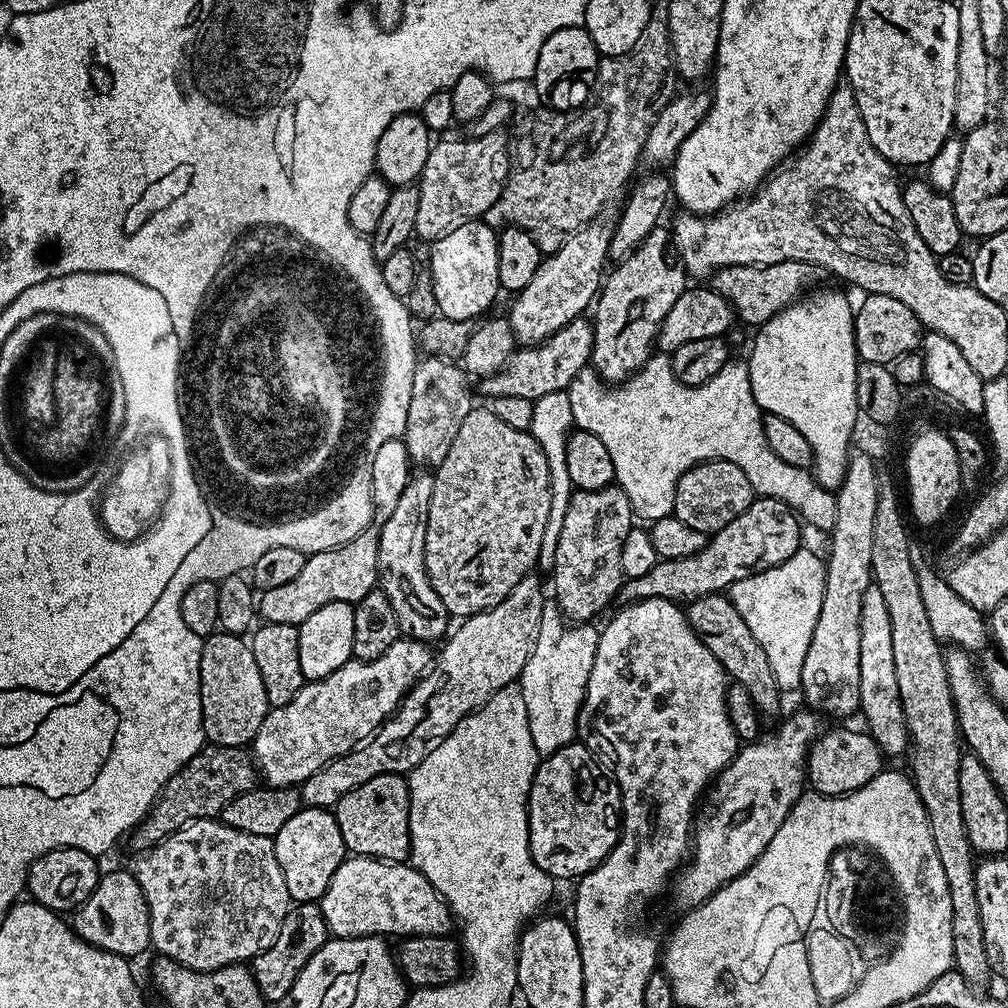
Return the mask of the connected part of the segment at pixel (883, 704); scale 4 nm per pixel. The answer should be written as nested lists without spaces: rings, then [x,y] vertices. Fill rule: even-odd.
[[[875,586],[868,588],[864,595],[862,618],[862,650],[860,669],[862,670],[862,690],[860,691],[860,712],[868,725],[867,731],[876,740],[885,757],[900,756],[909,751],[908,727],[904,721],[902,702],[898,694],[898,678],[894,674],[894,650],[890,646],[890,614],[886,614],[886,602],[882,590]]]

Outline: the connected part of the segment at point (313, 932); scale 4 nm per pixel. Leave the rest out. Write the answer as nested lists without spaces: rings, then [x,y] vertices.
[[[296,902],[289,907],[286,918],[282,918],[282,930],[278,930],[278,938],[263,952],[257,953],[250,961],[252,976],[258,982],[258,990],[264,995],[269,1005],[275,1006],[294,986],[298,974],[314,958],[324,943],[330,938],[326,918],[323,917],[319,903]]]

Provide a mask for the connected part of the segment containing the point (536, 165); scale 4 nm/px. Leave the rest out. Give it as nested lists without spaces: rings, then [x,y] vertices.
[[[653,7],[652,19],[646,30],[642,30],[642,38],[636,47],[624,56],[606,56],[601,59],[598,87],[581,108],[572,108],[569,112],[540,110],[544,112],[534,113],[525,122],[520,137],[514,140],[514,159],[510,164],[508,181],[504,184],[498,202],[494,202],[494,206],[484,212],[482,219],[485,224],[494,229],[505,224],[524,228],[533,234],[539,233],[541,237],[552,236],[556,228],[563,226],[564,220],[593,220],[609,207],[611,200],[619,201],[625,195],[633,179],[632,171],[636,168],[636,162],[641,161],[644,143],[656,121],[656,115],[674,95],[672,39],[668,33],[667,19],[667,7]]]

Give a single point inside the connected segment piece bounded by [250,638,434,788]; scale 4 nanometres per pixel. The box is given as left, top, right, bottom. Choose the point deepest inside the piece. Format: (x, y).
(329, 717)

